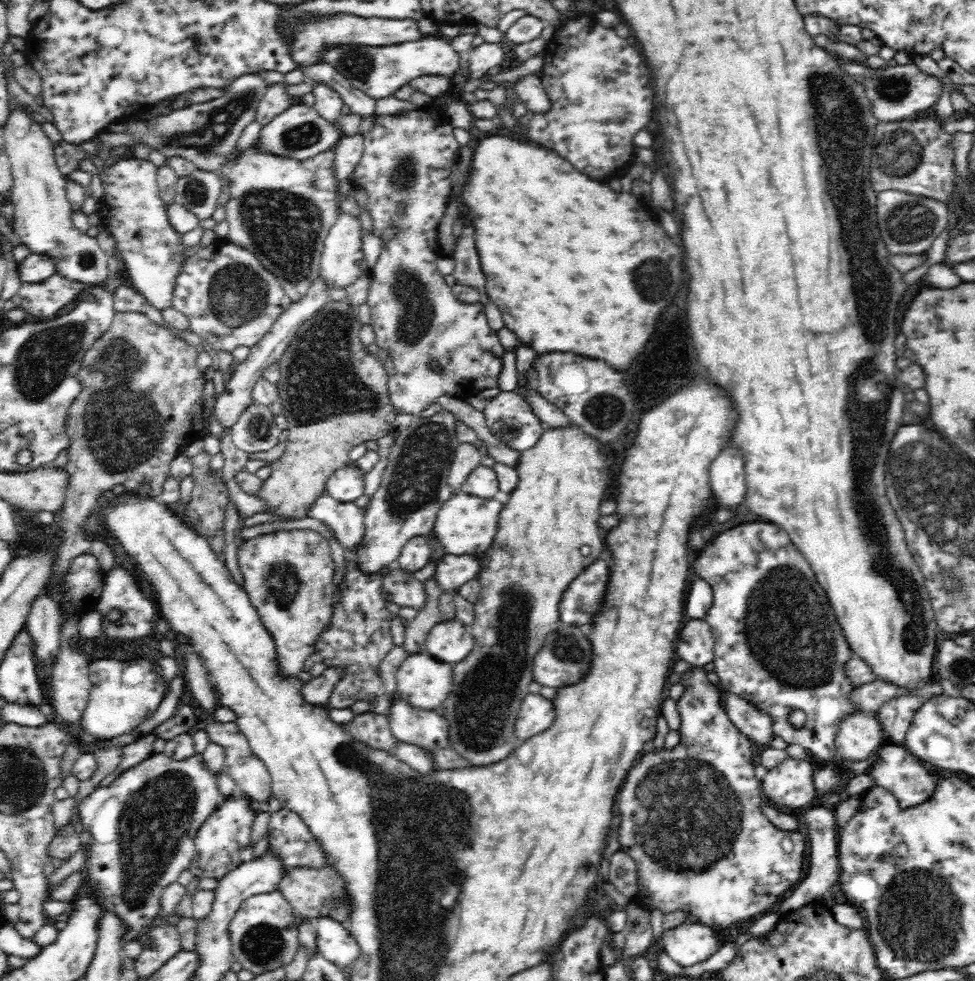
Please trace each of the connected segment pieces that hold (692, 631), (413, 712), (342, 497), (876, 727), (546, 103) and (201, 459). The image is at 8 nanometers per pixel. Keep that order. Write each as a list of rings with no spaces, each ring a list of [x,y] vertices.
[[[691,619],[680,630],[675,652],[681,661],[702,668],[714,658],[715,640],[712,628],[703,619]]]
[[[398,692],[389,696],[388,699],[390,700],[391,706],[386,718],[388,725],[390,725],[391,733],[397,740],[421,746],[427,752],[444,746],[448,747],[447,724],[444,716],[439,716],[435,710],[420,709],[408,704],[408,702],[398,696]]]
[[[352,463],[338,468],[327,480],[325,488],[340,502],[353,502],[364,494],[364,471]]]
[[[860,711],[842,722],[835,738],[835,747],[840,761],[862,762],[872,757],[883,745],[883,726],[874,713]]]
[[[534,73],[521,78],[515,84],[516,94],[528,109],[528,115],[548,114],[552,110],[552,101],[543,88],[541,78],[537,78]]]
[[[202,451],[197,455],[191,457],[192,472],[193,477],[193,490],[190,496],[190,502],[184,506],[186,511],[186,516],[190,518],[190,526],[206,540],[209,540],[214,553],[221,554],[222,550],[225,548],[224,544],[224,533],[222,533],[222,522],[224,522],[224,506],[228,502],[228,488],[225,482],[210,472],[210,460],[212,455],[207,451]]]

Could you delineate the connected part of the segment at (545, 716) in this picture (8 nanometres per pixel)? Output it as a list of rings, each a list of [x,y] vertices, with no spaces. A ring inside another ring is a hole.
[[[528,694],[521,702],[515,724],[516,736],[522,741],[546,732],[557,718],[556,700],[548,700],[540,694]]]

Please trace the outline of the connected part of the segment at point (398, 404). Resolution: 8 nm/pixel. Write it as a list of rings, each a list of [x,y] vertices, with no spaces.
[[[409,111],[401,115],[383,115],[376,116],[375,123],[369,133],[363,135],[364,140],[364,154],[358,166],[355,168],[356,186],[363,187],[367,192],[367,209],[371,219],[373,220],[373,229],[371,233],[373,236],[382,237],[386,228],[396,226],[398,232],[381,246],[381,253],[369,271],[370,290],[368,293],[367,304],[371,312],[371,321],[369,325],[374,329],[376,338],[375,344],[386,351],[388,356],[385,358],[385,369],[389,373],[389,397],[393,407],[397,409],[398,413],[408,413],[418,416],[442,395],[457,395],[461,399],[467,400],[470,396],[480,394],[484,388],[494,388],[497,386],[498,379],[500,379],[503,365],[503,354],[506,352],[504,346],[499,339],[496,330],[490,330],[490,326],[486,321],[486,314],[484,313],[484,306],[480,302],[474,304],[465,304],[458,301],[454,297],[454,292],[450,288],[450,280],[446,280],[446,275],[442,275],[436,269],[436,257],[440,255],[440,247],[438,244],[438,226],[442,221],[444,215],[444,208],[446,202],[450,199],[450,179],[447,174],[450,173],[450,168],[454,164],[454,159],[459,154],[459,143],[453,135],[453,128],[450,124],[444,124],[442,120],[436,120],[431,113],[424,111]]]

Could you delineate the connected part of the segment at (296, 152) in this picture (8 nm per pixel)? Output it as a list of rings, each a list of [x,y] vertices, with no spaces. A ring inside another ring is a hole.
[[[301,102],[282,112],[280,116],[261,128],[257,144],[262,144],[262,151],[274,155],[304,160],[313,158],[336,147],[336,144],[343,138],[341,128],[337,122],[332,123],[320,116],[320,113],[311,106],[305,106]]]

